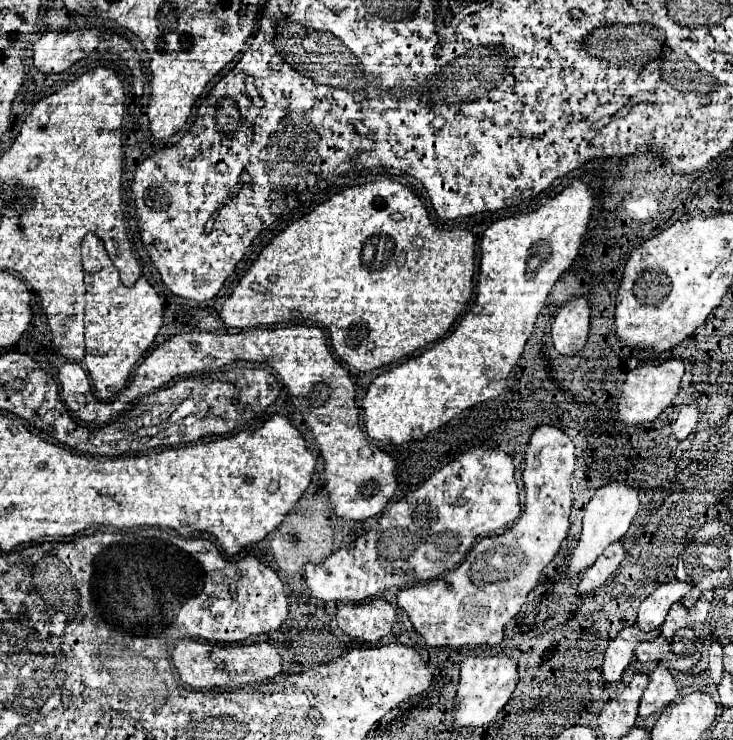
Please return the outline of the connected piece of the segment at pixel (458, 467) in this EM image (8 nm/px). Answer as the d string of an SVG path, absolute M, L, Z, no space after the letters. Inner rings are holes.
M472 448L434 472L412 494L394 502L384 512L384 532L370 530L346 548L330 554L322 564L308 568L308 590L314 598L324 602L360 602L378 596L394 586L408 588L412 584L438 578L440 574L458 566L478 538L496 534L498 530L510 526L518 516L520 504L512 458L500 450Z

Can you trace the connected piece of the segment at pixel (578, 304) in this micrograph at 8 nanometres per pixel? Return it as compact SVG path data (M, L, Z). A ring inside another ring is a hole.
M578 296L564 304L552 324L554 348L564 356L574 356L588 338L590 330L590 306L588 300Z

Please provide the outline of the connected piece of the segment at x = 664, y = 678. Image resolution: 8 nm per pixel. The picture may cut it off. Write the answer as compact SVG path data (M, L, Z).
M658 666L650 674L650 684L642 694L638 716L648 718L652 714L658 714L668 704L672 704L676 696L678 696L678 690L676 690L676 682L674 682L670 670L666 666Z

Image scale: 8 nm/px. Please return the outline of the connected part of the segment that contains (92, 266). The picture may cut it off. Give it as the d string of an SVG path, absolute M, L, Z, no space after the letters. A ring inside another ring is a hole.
M86 234L82 240L82 264L88 278L86 288L86 356L84 364L92 378L96 396L100 400L112 400L118 396L146 350L152 346L160 326L164 302L150 286L150 282L140 276L132 288L120 282L118 268L106 254L104 242L96 234Z

